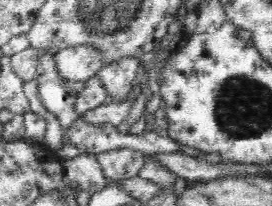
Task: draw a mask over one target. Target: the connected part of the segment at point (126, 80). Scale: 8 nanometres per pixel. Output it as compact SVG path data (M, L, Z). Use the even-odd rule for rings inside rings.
M125 57L117 63L103 66L96 75L111 99L127 99L133 94L137 71L139 59Z

